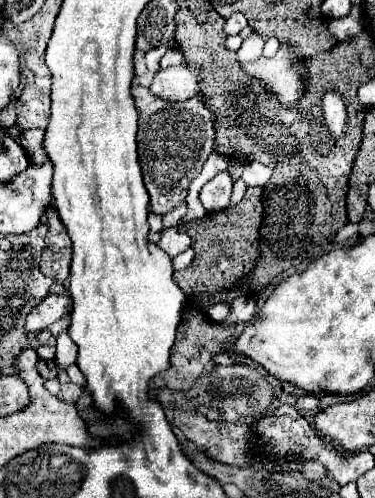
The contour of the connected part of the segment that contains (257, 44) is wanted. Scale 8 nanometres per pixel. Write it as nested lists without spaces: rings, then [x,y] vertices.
[[[259,34],[247,38],[247,40],[243,42],[243,46],[237,50],[237,62],[239,62],[239,64],[245,64],[245,62],[249,62],[249,60],[259,58],[261,52],[263,52],[263,44],[265,44],[265,42],[263,42],[263,38],[261,38]]]

